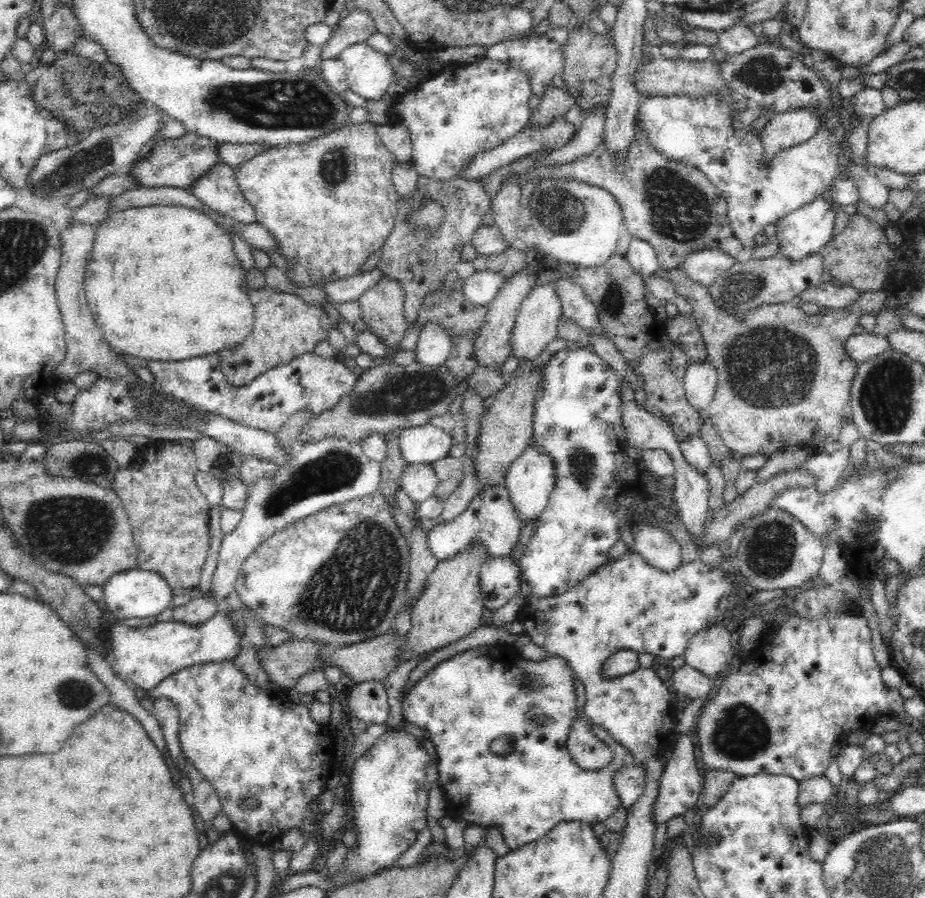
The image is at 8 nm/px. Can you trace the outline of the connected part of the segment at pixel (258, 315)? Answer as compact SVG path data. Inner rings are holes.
M270 287L249 290L249 299L254 308L254 322L244 342L230 349L222 349L221 371L233 387L246 386L254 378L276 366L284 366L294 358L309 353L318 342L328 341L331 330L329 316L320 307L306 305L294 293L280 292Z

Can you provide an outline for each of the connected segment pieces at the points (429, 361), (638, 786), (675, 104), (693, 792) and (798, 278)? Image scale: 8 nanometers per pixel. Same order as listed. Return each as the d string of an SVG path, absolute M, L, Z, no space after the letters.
M426 322L419 331L415 360L426 366L441 365L448 358L452 347L448 331L436 322Z
M635 764L632 768L622 768L614 776L615 788L617 794L622 800L622 806L625 808L634 805L645 792L646 782L646 765Z
M722 92L722 96L706 96L706 98L693 98L689 95L672 95L670 97L662 97L660 95L656 95L655 97L645 97L644 100L640 103L638 108L638 119L640 119L640 127L642 129L646 129L646 133L648 133L648 137L650 137L650 141L656 150L660 154L663 154L664 157L670 158L675 161L680 161L682 163L688 163L690 165L694 165L697 170L700 170L704 175L707 176L708 181L716 186L720 193L724 196L724 201L726 202L728 212L728 223L730 224L733 235L739 242L742 244L742 247L748 248L748 250L755 248L756 244L754 243L754 237L757 234L761 234L761 228L772 223L778 223L784 216L787 216L789 213L793 211L799 210L801 207L807 206L809 203L815 202L818 198L821 198L822 193L825 190L828 190L828 186L831 186L835 182L836 171L839 164L840 155L843 154L844 144L845 142L840 142L838 140L838 136L830 129L829 127L822 126L820 127L806 142L791 146L786 150L780 150L776 156L772 159L768 159L765 156L765 152L763 151L763 146L760 144L760 132L755 131L752 132L749 127L742 128L740 132L733 132L731 129L731 119L728 119L728 108L731 107L733 102L735 101L735 95L727 94L727 92Z
M683 735L675 738L675 741L672 742L677 745L677 749L659 778L658 794L651 810L652 822L656 827L665 824L672 818L678 818L679 815L686 814L686 812L696 812L698 810L698 798L702 794L700 782L702 782L703 777L696 767L692 741L688 735Z
M818 253L800 262L788 261L778 255L764 261L751 259L749 262L738 262L729 268L724 276L707 286L707 291L718 309L742 316L763 305L793 303L797 294L821 283L823 266L823 256Z

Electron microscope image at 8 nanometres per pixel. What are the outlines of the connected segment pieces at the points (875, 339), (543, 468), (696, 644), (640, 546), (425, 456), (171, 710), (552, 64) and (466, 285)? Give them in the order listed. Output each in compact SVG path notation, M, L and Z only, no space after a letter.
M876 333L854 334L846 340L844 347L848 355L854 359L858 365L880 356L880 353L886 350L893 350L887 337L880 336Z
M533 442L526 448L524 454L508 467L502 484L508 491L512 508L515 510L522 527L532 520L537 520L544 512L557 483L555 478L556 473L552 460L548 459L546 455L540 454L540 450L535 449Z
M714 624L700 630L688 642L685 653L686 665L700 671L706 677L718 677L726 670L732 658L730 633L724 626Z
M646 524L638 528L634 540L634 551L650 566L662 572L674 571L682 566L680 545L668 531Z
M432 423L402 430L398 434L399 450L406 465L432 465L447 457L451 435Z
M167 698L154 699L151 714L160 725L171 762L174 766L180 765L185 758L181 754L179 745L180 720L177 706Z
M566 27L554 28L554 30L548 30L539 37L530 35L525 38L498 42L498 44L488 47L488 56L492 60L511 66L514 70L522 70L531 86L531 92L542 99L542 96L550 88L555 88L554 78L556 76L562 78L562 74L564 74L564 48L567 44L567 38L568 30Z
M475 271L470 278L463 281L461 293L470 304L476 307L487 307L506 279L508 277L500 272Z

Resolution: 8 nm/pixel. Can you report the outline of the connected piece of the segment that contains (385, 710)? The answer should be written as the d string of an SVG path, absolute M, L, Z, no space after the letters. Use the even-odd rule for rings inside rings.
M367 681L356 685L350 692L348 706L351 715L356 716L366 725L384 725L390 714L390 704L384 684Z

